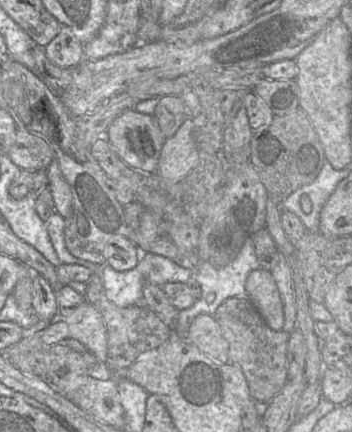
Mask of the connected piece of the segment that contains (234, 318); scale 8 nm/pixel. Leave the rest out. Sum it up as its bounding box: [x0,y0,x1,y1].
[214,297,290,404]

